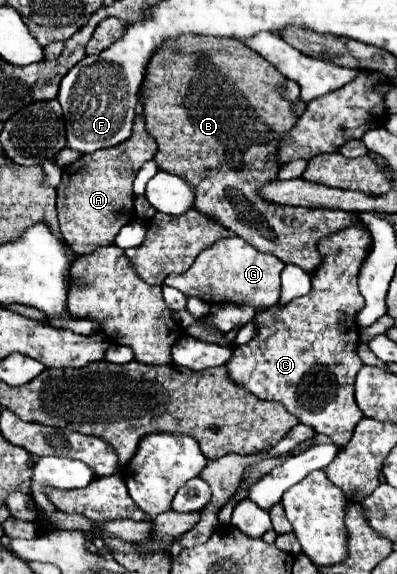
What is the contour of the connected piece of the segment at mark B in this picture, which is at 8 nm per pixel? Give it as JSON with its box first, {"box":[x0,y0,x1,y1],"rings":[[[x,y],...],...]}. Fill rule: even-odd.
{"box":[145,36,355,272],"rings":[[[179,36],[179,40],[175,40],[175,44],[163,44],[163,48],[159,48],[159,52],[155,52],[155,56],[151,56],[149,64],[147,64],[147,72],[145,72],[145,122],[147,122],[147,132],[157,140],[159,144],[159,152],[155,154],[155,162],[159,164],[161,170],[177,174],[181,178],[185,178],[189,184],[195,184],[195,208],[199,212],[203,212],[209,218],[215,218],[221,226],[225,226],[227,230],[235,232],[239,238],[243,238],[247,244],[251,244],[253,248],[257,248],[259,252],[271,252],[275,254],[281,262],[285,264],[295,264],[299,268],[303,268],[305,272],[313,272],[317,264],[321,264],[321,254],[319,254],[318,244],[321,238],[325,238],[327,234],[339,232],[343,228],[347,228],[349,224],[355,224],[355,216],[351,212],[345,210],[329,210],[329,208],[293,208],[293,206],[281,206],[281,204],[273,204],[263,200],[257,190],[259,186],[263,186],[269,180],[277,178],[279,172],[279,164],[277,164],[277,146],[281,142],[281,138],[295,126],[297,116],[293,114],[293,104],[287,102],[279,92],[279,84],[285,80],[275,66],[271,66],[267,60],[263,60],[259,54],[255,54],[253,50],[249,50],[245,44],[241,44],[239,40],[207,40],[207,36]]]}

